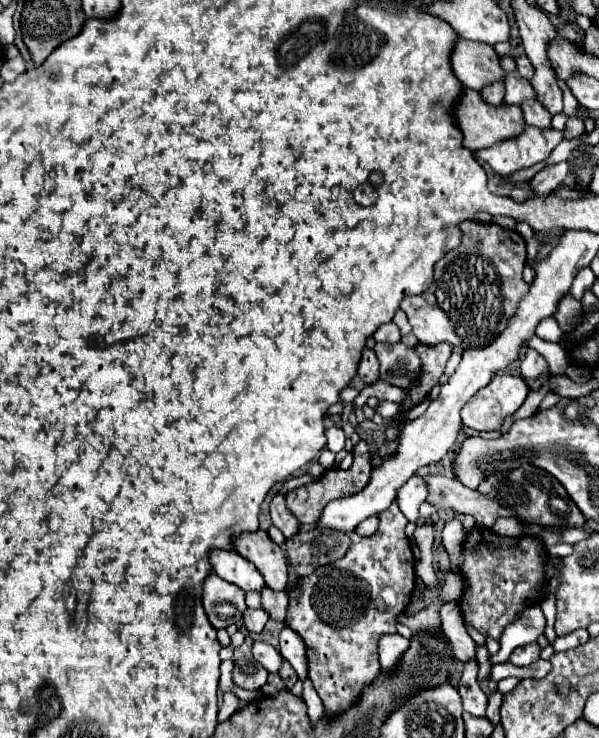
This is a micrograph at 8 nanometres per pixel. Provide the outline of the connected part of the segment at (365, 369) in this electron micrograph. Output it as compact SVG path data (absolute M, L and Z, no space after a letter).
M371 349L363 351L361 363L359 363L359 377L363 379L365 385L371 385L379 379L379 361Z

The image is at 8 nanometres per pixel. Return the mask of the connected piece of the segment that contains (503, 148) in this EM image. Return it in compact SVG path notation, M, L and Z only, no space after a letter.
M527 127L515 139L507 139L507 141L495 143L493 147L477 151L477 157L489 163L495 173L507 179L521 169L527 169L535 163L545 161L561 141L563 141L561 131L555 131L555 129L541 131L535 127Z

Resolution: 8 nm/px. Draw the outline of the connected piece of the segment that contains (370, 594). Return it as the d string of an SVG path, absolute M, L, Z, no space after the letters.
M393 501L389 509L383 511L383 525L377 529L373 537L359 537L355 531L349 531L347 537L351 545L343 559L333 565L323 565L313 575L299 581L299 595L289 599L289 613L285 617L285 625L301 635L307 647L309 661L309 679L317 695L325 705L325 715L343 713L349 705L355 703L361 689L375 679L379 673L379 657L377 657L377 641L385 633L395 633L397 615L401 615L415 589L415 557L411 551L411 541L405 535L405 517Z

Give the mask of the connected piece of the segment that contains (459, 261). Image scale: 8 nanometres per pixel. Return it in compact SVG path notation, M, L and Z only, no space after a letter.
M465 221L461 223L461 231L461 245L437 261L429 291L401 301L401 309L407 313L419 343L437 345L447 341L463 349L487 347L507 327L507 319L515 313L519 299L529 289L521 277L527 263L525 239L515 229Z

